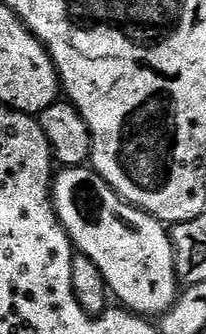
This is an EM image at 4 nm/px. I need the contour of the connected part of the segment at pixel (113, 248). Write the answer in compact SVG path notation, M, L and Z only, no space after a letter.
M92 167L62 168L53 178L53 210L74 246L85 254L99 271L103 271L103 279L109 284L110 294L117 297L126 310L138 315L157 313L163 315L176 303L179 296L179 282L173 239L170 230L156 217L137 209L131 202L123 200Z

